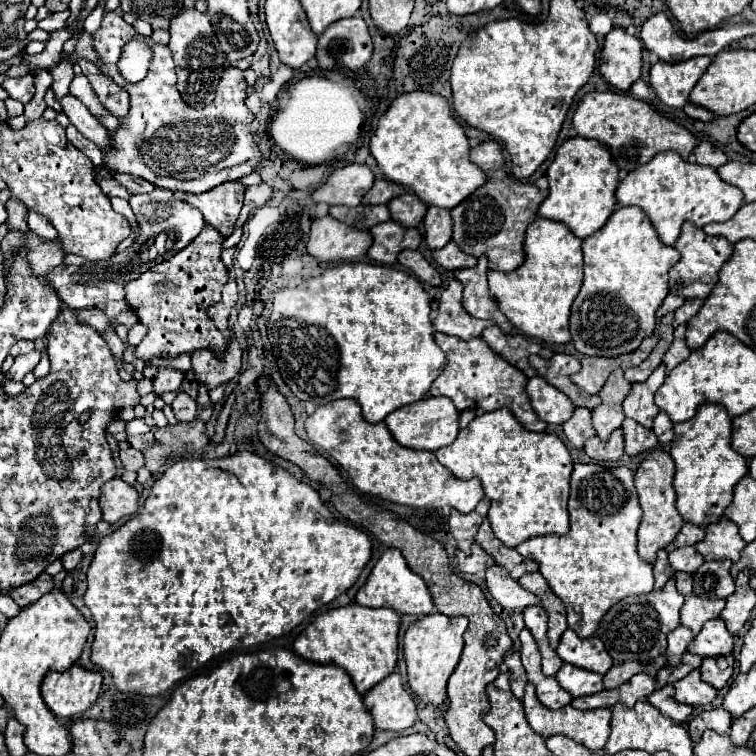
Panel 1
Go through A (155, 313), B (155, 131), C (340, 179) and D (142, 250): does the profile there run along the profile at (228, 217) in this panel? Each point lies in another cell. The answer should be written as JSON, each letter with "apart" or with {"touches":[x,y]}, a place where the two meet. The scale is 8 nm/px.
{"A":{"touches":[215,229]},"B":{"touches":[206,190]},"C":"apart","D":{"touches":[191,206]}}

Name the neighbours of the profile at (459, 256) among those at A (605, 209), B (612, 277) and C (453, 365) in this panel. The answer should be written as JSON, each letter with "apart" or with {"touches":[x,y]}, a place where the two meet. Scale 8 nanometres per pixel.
{"A":"apart","B":"apart","C":"apart"}

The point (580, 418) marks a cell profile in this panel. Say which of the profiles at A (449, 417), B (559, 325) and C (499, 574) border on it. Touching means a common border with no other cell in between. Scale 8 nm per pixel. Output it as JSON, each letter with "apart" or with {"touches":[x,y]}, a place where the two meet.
{"A":"apart","B":"apart","C":"apart"}

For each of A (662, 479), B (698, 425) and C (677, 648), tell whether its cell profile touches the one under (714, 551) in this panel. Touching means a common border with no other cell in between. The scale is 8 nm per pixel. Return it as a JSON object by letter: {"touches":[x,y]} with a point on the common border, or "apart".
{"A":"apart","B":{"touches":[714,522]},"C":"apart"}

